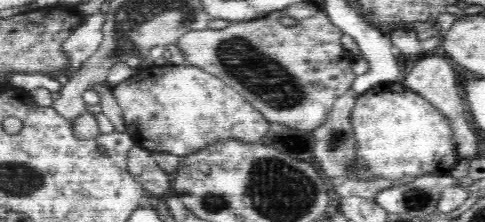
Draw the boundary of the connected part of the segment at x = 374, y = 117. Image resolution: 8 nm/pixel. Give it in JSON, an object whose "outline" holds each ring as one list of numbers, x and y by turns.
{"outline":[[398,82,360,95,350,118,357,140,358,158,347,178,382,177,404,182,409,176,446,176,460,161,454,133,446,117,428,100]]}

